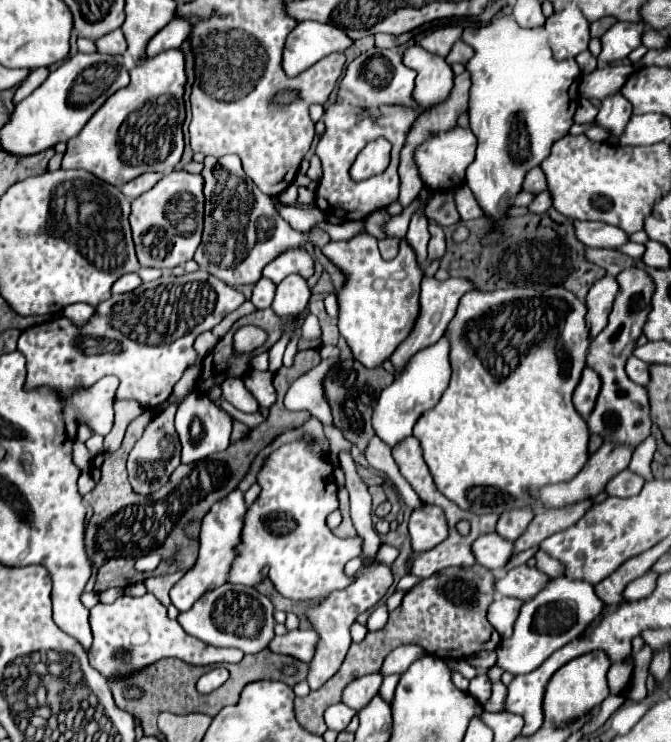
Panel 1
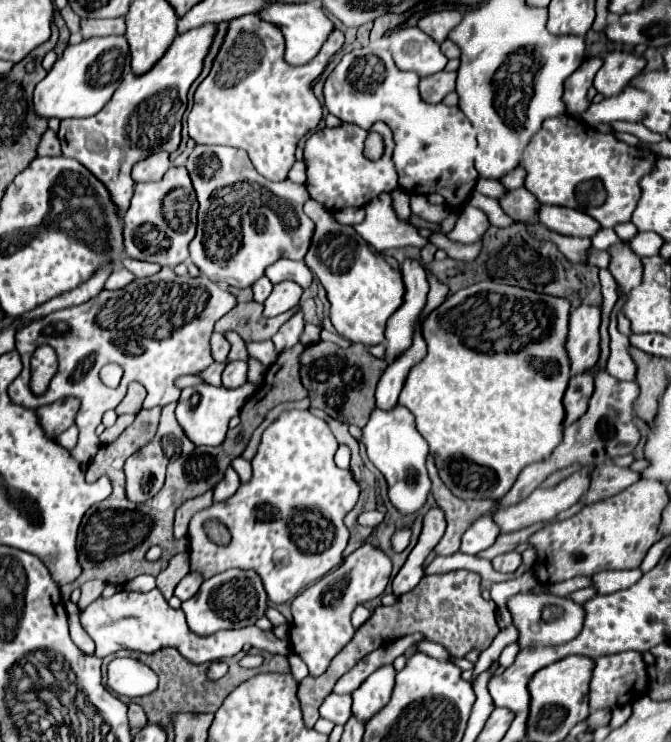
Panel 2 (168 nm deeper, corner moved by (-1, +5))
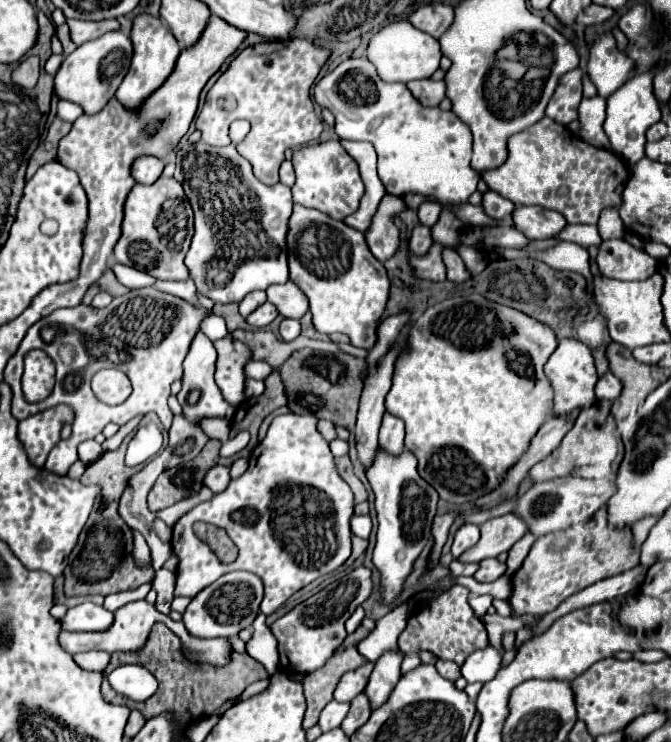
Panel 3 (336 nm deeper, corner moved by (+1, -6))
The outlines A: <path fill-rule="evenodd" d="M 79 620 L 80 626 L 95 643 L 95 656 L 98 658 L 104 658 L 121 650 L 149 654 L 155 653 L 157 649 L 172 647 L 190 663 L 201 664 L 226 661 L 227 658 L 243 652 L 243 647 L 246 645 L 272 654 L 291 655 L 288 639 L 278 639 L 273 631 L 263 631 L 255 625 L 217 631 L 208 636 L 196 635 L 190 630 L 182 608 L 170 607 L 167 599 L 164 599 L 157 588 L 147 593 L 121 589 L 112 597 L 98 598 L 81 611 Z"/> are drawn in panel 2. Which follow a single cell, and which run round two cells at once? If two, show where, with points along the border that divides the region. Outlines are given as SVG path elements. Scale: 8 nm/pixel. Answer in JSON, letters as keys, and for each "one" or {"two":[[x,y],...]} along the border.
{"A":"one"}

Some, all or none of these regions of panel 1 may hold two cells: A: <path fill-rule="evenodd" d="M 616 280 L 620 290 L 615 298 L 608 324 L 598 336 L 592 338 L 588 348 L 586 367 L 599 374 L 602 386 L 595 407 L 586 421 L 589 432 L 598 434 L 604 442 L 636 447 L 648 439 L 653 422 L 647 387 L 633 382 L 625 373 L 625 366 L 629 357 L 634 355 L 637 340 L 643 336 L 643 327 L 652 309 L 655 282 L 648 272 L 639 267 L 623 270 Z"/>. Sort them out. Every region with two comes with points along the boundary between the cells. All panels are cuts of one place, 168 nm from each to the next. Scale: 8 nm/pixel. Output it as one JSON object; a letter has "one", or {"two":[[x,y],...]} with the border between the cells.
{"A":"one"}

